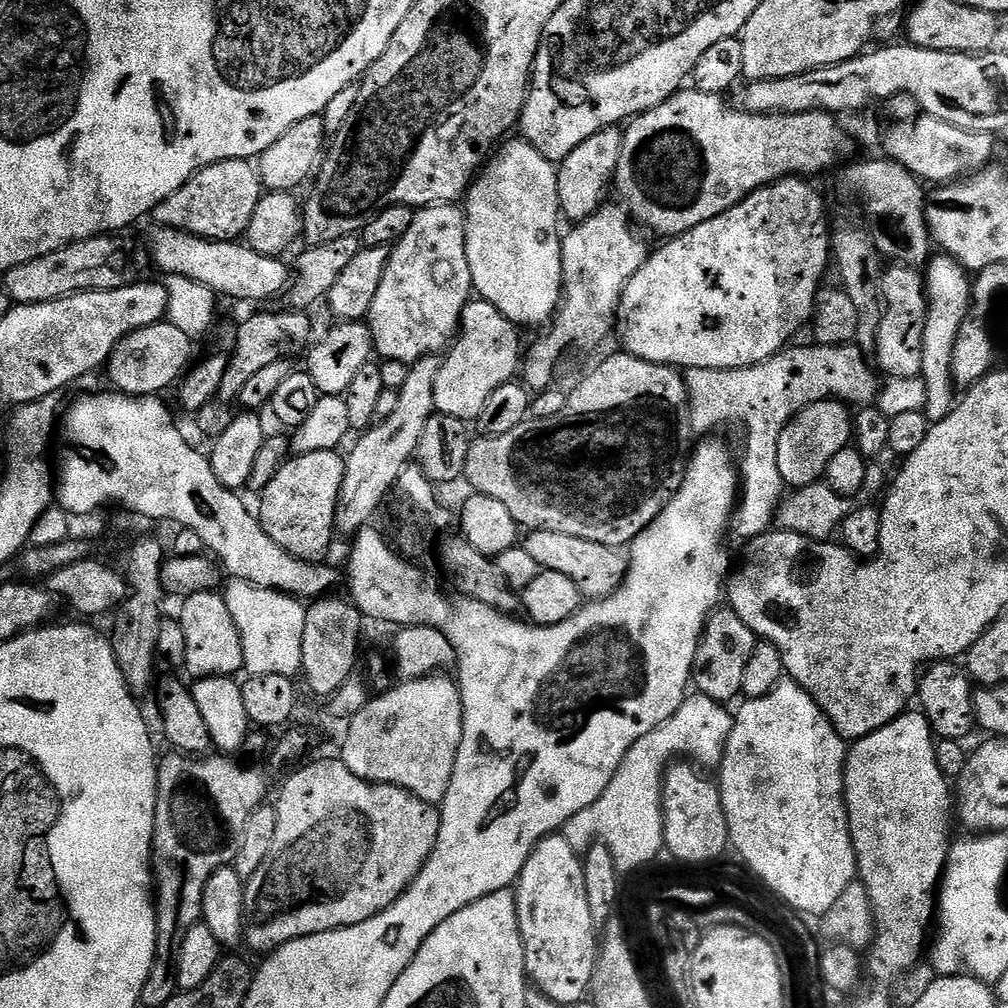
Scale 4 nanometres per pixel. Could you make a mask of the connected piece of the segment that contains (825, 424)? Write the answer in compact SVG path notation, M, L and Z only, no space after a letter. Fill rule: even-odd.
M823 400L804 408L780 432L780 441L776 443L776 466L774 469L777 477L781 476L789 485L789 489L805 488L817 483L823 477L826 466L838 450L849 447L854 436L854 416L847 403L840 400Z

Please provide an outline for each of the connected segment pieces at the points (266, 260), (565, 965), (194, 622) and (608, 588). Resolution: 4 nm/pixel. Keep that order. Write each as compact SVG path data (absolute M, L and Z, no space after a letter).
M153 227L153 232L148 236L146 252L158 267L164 271L165 277L181 276L190 278L194 282L202 282L202 286L210 286L210 290L216 293L217 297L229 296L232 300L272 300L280 291L287 289L290 284L290 268L283 263L283 259L275 256L263 256L255 250L240 242L231 240L207 240L201 236L195 236L182 230L173 228Z
M553 834L539 840L536 849L526 858L520 878L514 885L520 933L524 943L524 971L535 991L554 998L562 1006L574 1006L589 995L592 975L598 959L598 925L590 918L590 902L586 899L586 878L581 853L564 840L563 835Z
M219 591L199 592L183 597L178 613L182 634L186 634L184 668L192 678L225 676L235 677L244 667L242 638L238 626L230 616L230 609Z
M550 530L529 531L523 537L522 546L534 562L545 572L566 574L574 586L578 586L581 597L589 601L605 600L619 588L624 580L626 560L617 549L602 546L602 542L586 542L586 538L570 538L570 534L554 534Z

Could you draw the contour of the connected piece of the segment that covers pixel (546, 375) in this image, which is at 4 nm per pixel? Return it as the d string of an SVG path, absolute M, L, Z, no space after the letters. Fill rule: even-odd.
M611 202L605 203L590 218L579 221L572 233L563 237L560 249L562 250L562 278L564 279L564 295L560 297L560 307L551 321L549 330L545 336L540 336L532 344L532 349L525 351L522 356L523 383L532 390L543 390L553 387L556 376L556 367L560 359L571 348L592 348L600 344L613 332L618 324L618 313L622 308L624 292L628 289L630 278L642 270L642 266L648 261L650 247L639 236L641 233L634 227L633 221L626 215L623 207Z

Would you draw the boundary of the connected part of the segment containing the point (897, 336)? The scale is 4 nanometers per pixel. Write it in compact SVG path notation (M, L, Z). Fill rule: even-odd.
M896 266L883 273L882 295L884 313L876 334L875 363L880 363L879 371L892 378L914 378L922 373L924 353L924 327L928 317L928 297L926 284L917 269Z

